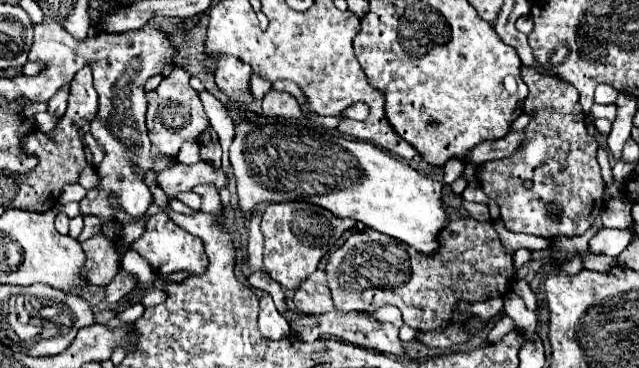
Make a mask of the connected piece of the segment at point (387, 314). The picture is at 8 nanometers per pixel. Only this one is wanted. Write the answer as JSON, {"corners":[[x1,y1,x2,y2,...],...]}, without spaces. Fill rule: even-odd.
{"corners":[[382,306,380,310,376,310,374,312,374,316,378,318,378,320,384,320,384,322,392,322,396,328,402,328,402,314,400,314,400,310,396,308,396,306]]}

